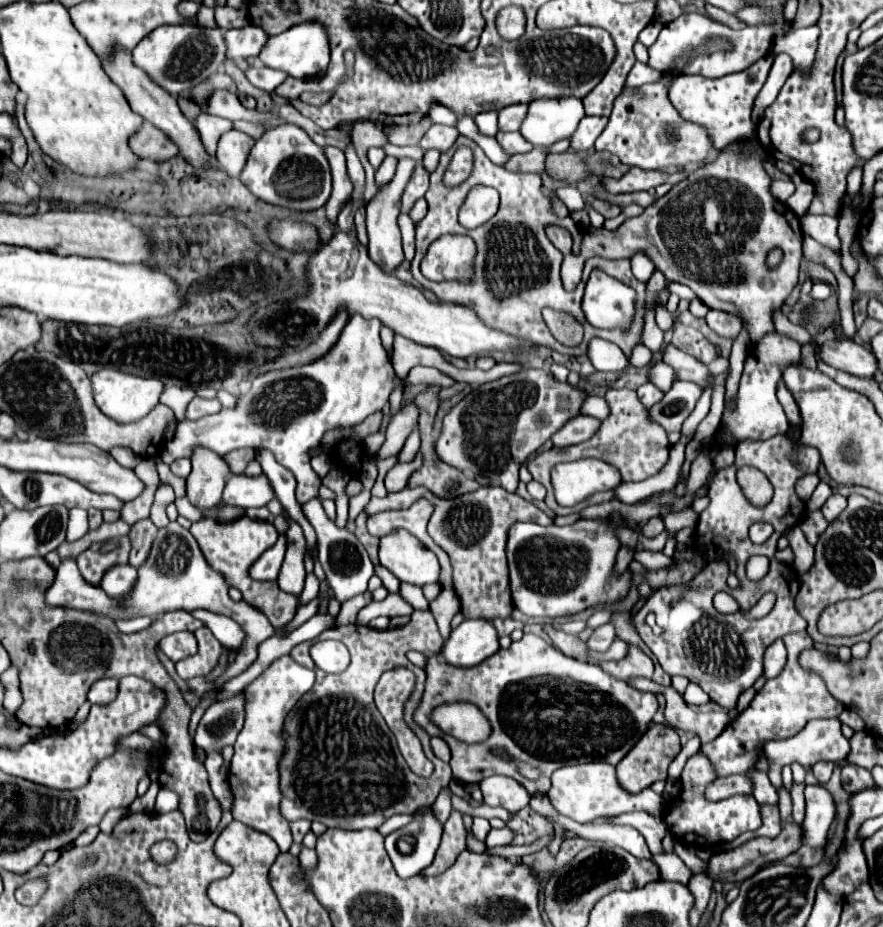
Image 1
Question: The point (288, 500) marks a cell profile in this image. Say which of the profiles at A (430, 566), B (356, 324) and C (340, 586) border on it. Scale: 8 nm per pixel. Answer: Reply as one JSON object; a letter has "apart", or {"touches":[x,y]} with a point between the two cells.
{"A":"apart","B":{"touches":[284,468]},"C":{"touches":[309,523]}}

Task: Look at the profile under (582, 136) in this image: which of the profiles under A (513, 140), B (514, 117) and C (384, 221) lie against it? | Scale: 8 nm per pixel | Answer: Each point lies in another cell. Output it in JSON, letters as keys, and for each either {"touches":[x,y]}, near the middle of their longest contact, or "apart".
{"A":"apart","B":"apart","C":"apart"}

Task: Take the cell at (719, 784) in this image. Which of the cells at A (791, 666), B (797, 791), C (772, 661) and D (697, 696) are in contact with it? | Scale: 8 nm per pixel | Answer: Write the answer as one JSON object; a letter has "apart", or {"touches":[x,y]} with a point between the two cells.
{"A":{"touches":[729,775]},"B":"apart","C":"apart","D":"apart"}

